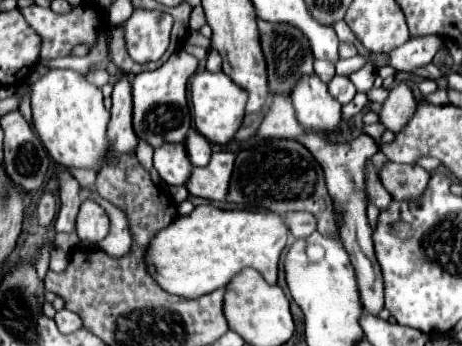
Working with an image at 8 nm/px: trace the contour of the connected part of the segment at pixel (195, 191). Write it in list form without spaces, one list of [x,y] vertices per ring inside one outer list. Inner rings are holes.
[[[219,151],[211,155],[207,167],[195,167],[193,177],[189,177],[189,193],[209,201],[225,201],[229,193],[229,179],[233,173],[235,155],[229,151]]]

